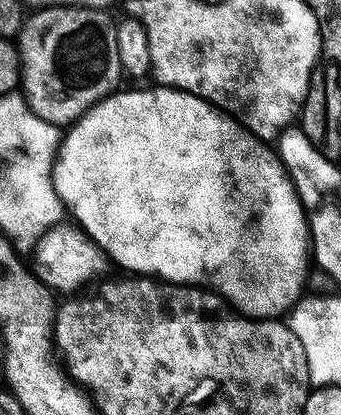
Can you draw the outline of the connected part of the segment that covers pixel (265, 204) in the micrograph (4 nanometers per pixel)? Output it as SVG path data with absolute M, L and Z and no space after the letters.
M153 85L147 91L122 91L119 90L113 95L107 95L106 98L100 100L95 107L89 107L88 110L74 120L70 131L65 132L64 138L61 140L60 146L56 152L56 158L53 163L52 174L54 177L54 188L60 197L63 208L67 212L74 214L73 222L84 232L87 240L93 243L95 247L106 257L111 264L119 263L126 271L139 271L142 275L159 275L162 279L167 279L170 285L189 285L191 287L204 287L211 291L215 291L221 295L235 312L241 313L243 316L252 319L277 319L285 316L287 312L293 308L299 299L303 298L302 282L306 279L306 259L308 263L308 225L304 218L302 210L302 202L299 201L298 195L293 191L292 185L285 173L285 168L277 160L277 156L268 148L267 144L261 139L255 139L249 131L245 130L241 123L233 118L227 117L221 110L215 109L211 104L206 103L202 99L196 98L194 95L187 94L186 91L176 91L172 87L164 87L161 85Z

